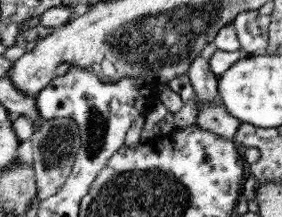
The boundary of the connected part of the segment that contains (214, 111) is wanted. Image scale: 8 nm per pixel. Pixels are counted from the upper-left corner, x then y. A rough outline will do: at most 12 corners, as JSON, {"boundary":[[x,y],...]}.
{"boundary":[[203,104],[195,120],[202,128],[233,139],[242,122],[224,106]]}

